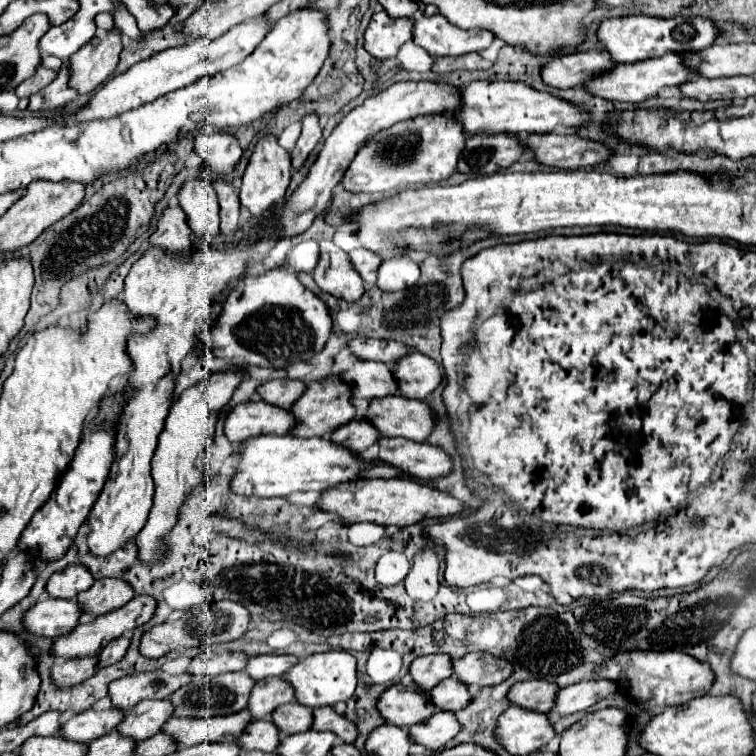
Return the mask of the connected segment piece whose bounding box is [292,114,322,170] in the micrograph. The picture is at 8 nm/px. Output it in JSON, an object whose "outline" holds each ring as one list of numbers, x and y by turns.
{"outline":[[306,114,302,118,302,134,296,140,296,146,292,150,292,168,294,170,298,170,304,164,304,160,314,150,314,146,320,142,320,138,322,138,322,128,318,122,318,114]]}

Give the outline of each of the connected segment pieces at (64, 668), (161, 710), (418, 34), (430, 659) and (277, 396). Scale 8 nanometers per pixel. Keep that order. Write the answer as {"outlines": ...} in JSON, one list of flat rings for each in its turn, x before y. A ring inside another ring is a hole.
{"outlines":[[[72,658,72,660,56,660,50,674,52,684,58,688,76,686,88,680,96,670,96,658]],[[142,700,124,714,124,720,116,726,116,730,118,734,140,742,158,734,162,722,166,722,170,716,168,700]],[[440,14,422,16,414,24,414,42,422,46,432,58,438,56,458,56,468,52,454,50,474,50,480,52,494,42,494,34,488,30,460,30,442,18]],[[428,654,428,656,418,656,412,660,408,674,412,682,422,688,424,692,432,690,438,682,450,678,450,662,452,658,446,654]],[[276,378,276,380,268,380,262,386,258,386,256,396,272,406,280,406,280,408,288,410,302,396,304,388,306,388,306,384,300,380]]]}

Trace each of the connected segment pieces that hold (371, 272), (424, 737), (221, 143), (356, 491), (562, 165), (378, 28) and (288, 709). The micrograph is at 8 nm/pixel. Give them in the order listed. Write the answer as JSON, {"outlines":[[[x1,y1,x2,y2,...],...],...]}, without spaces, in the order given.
{"outlines":[[[356,248,356,250,350,250,348,252,348,258,350,258,350,264,352,268,360,274,360,278,364,280,364,284,370,288,374,286,376,282,376,270,380,266,380,258,376,254,370,254,368,250,362,250,362,248]],[[438,710,426,722,410,726,408,734,412,742,438,752,454,738,454,734,458,734,458,720,454,718,454,712]],[[206,130,196,134,194,142,196,142,196,152,202,156,202,160,216,176,226,176,228,172,232,172,232,168,242,156,238,138,230,132]],[[368,478,358,480,356,484,338,484,330,490,320,492,320,498,314,506,324,512,334,512,344,526,354,522,374,522,380,526,398,528,422,522,426,518,452,518,464,510,464,504,452,498,450,494,428,486,420,486,418,482,406,478]],[[530,134,524,140,524,148,534,154,538,164,558,170,596,166,610,156,610,150,604,144,576,134]],[[384,10,374,12,366,32,364,32,364,50,376,58,386,60,394,58,404,42,412,38,412,20,410,18,390,18]],[[288,702,278,706,272,712,272,722,278,726,280,734,298,734,306,728,310,728,310,714,312,710,306,710,306,706,298,706,296,702]]]}

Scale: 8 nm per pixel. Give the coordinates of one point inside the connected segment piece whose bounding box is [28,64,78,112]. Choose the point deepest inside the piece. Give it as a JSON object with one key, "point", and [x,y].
{"point":[57,93]}

